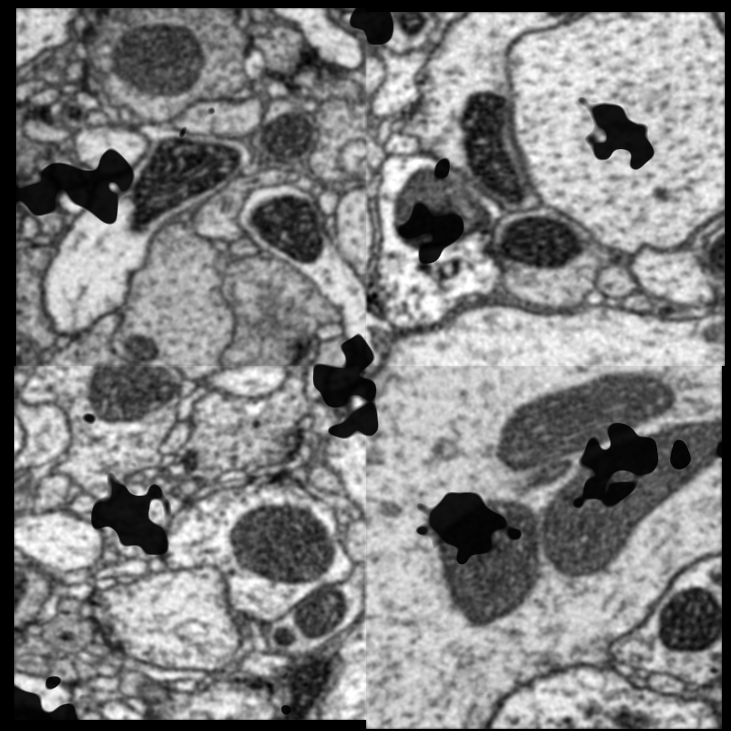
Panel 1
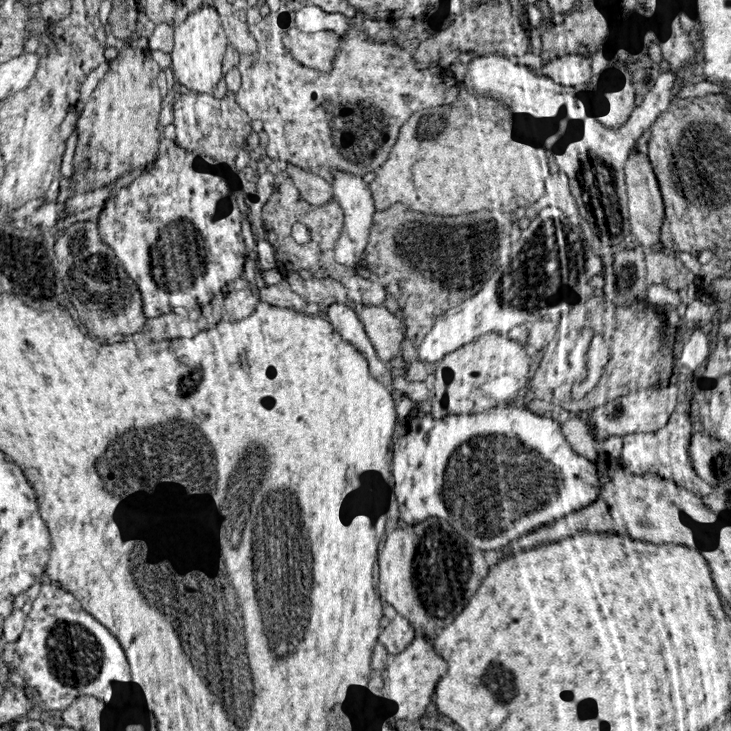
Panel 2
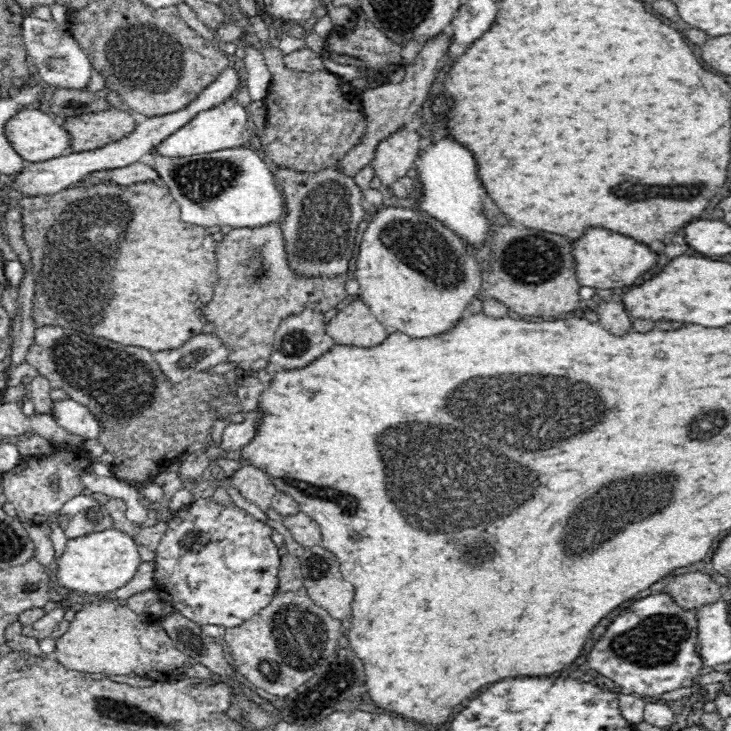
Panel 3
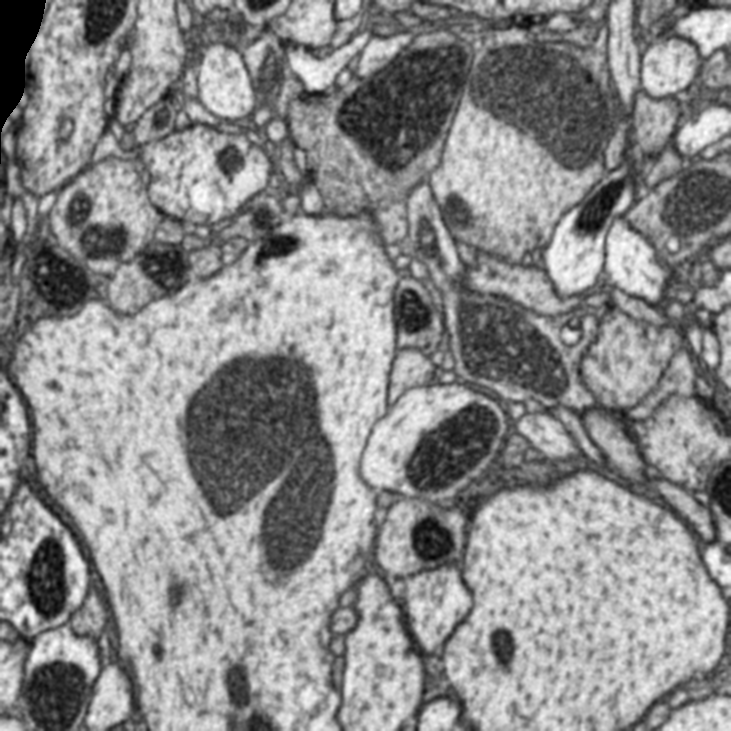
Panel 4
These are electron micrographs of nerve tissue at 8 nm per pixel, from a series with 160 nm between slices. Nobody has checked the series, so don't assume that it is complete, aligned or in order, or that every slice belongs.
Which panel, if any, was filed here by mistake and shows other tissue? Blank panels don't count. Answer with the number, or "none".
none

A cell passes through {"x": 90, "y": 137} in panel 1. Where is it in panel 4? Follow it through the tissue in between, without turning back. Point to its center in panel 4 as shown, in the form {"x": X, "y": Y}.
{"x": 667, "y": 68}

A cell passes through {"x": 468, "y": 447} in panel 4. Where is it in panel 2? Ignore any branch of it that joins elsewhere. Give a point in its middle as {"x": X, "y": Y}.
{"x": 485, "y": 372}

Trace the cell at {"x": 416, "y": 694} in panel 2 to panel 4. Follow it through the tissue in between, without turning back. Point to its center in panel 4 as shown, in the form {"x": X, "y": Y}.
{"x": 436, "y": 603}

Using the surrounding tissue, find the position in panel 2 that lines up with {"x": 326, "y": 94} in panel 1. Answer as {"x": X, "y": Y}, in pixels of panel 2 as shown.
{"x": 655, "y": 333}

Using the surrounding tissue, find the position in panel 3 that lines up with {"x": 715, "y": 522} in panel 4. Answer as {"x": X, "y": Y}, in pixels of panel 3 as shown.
{"x": 441, "y": 12}

